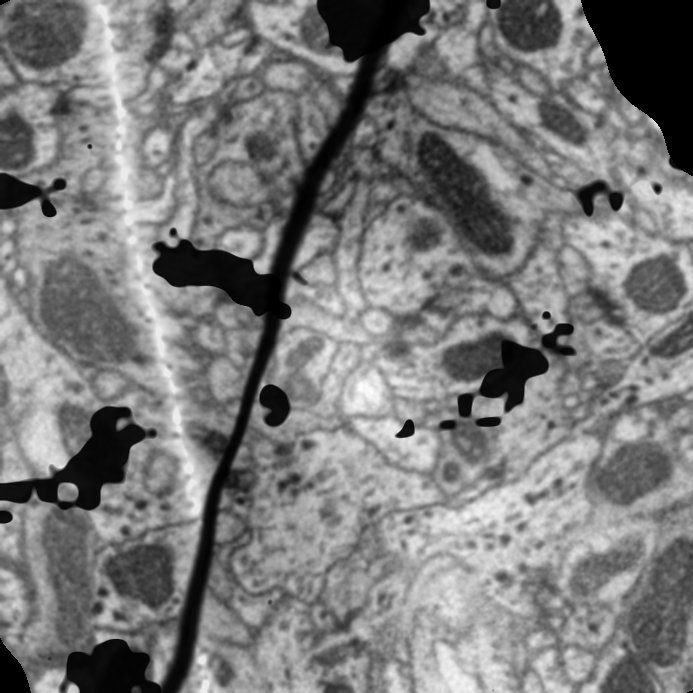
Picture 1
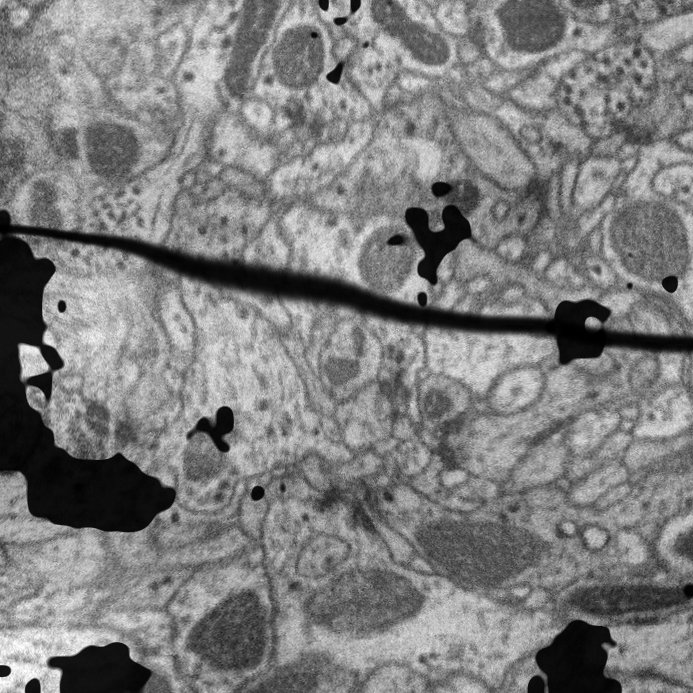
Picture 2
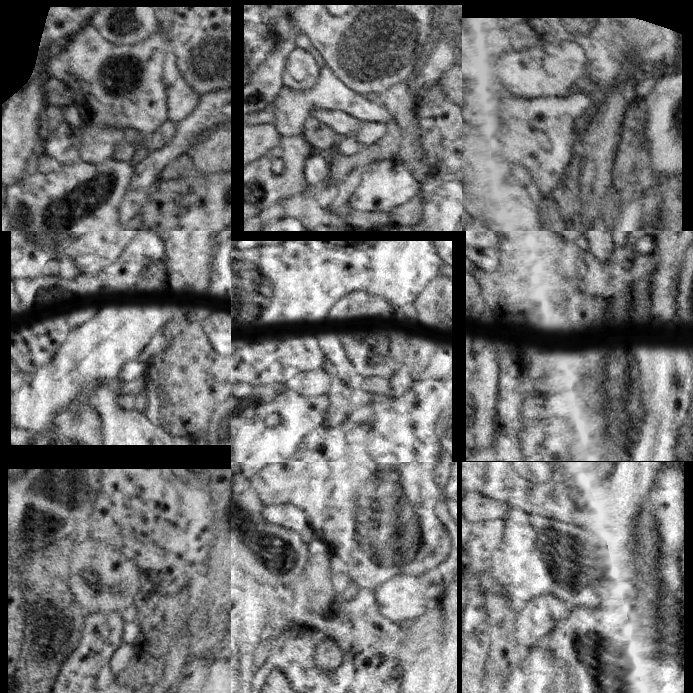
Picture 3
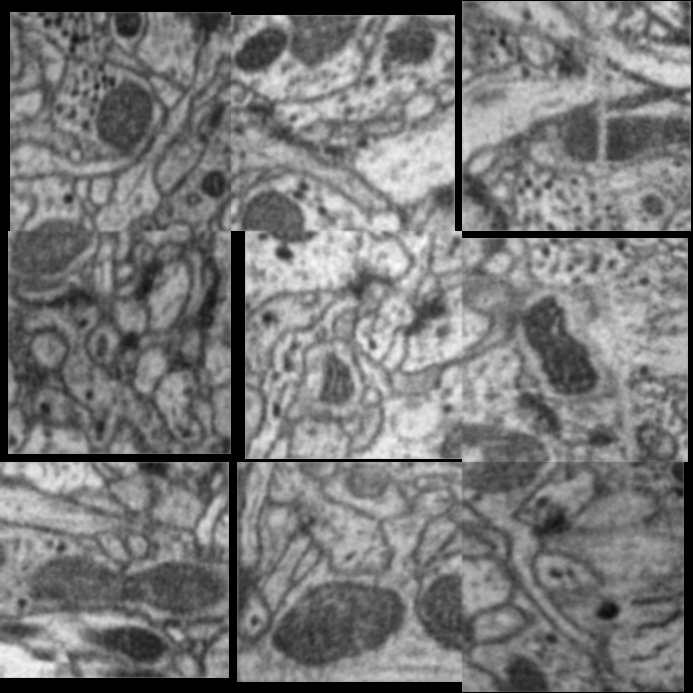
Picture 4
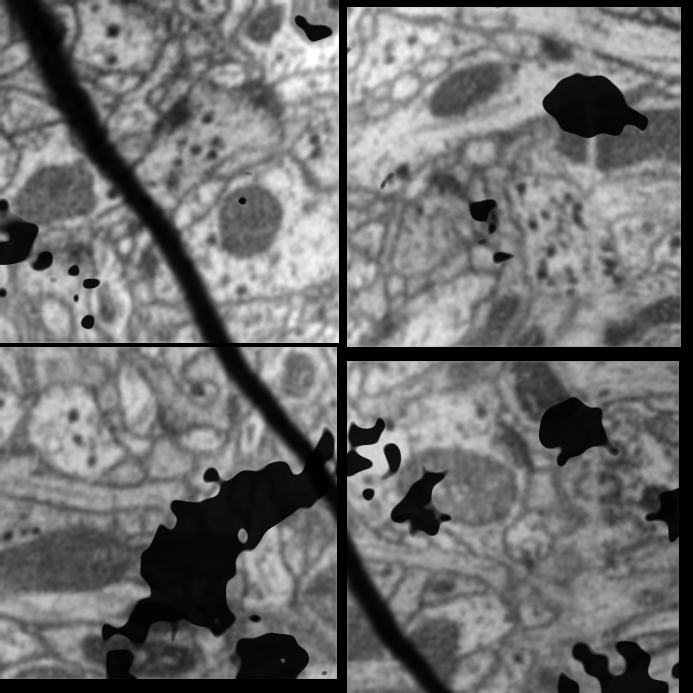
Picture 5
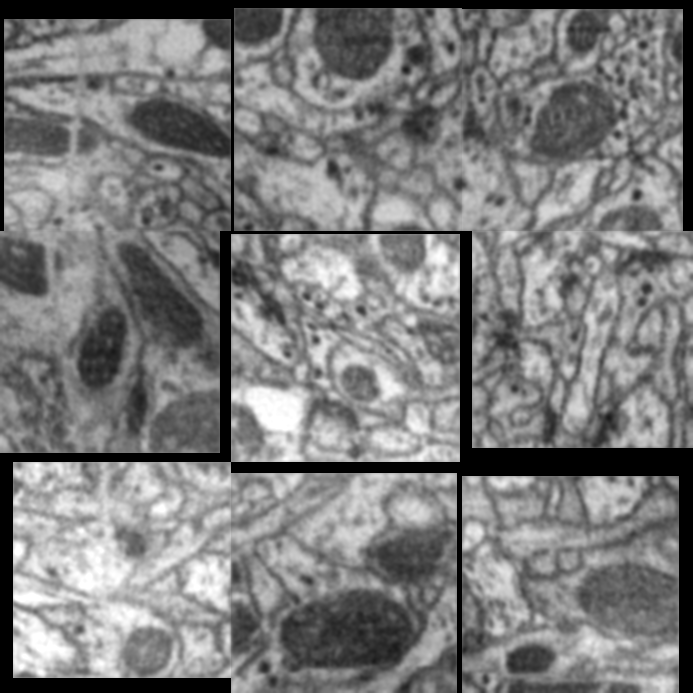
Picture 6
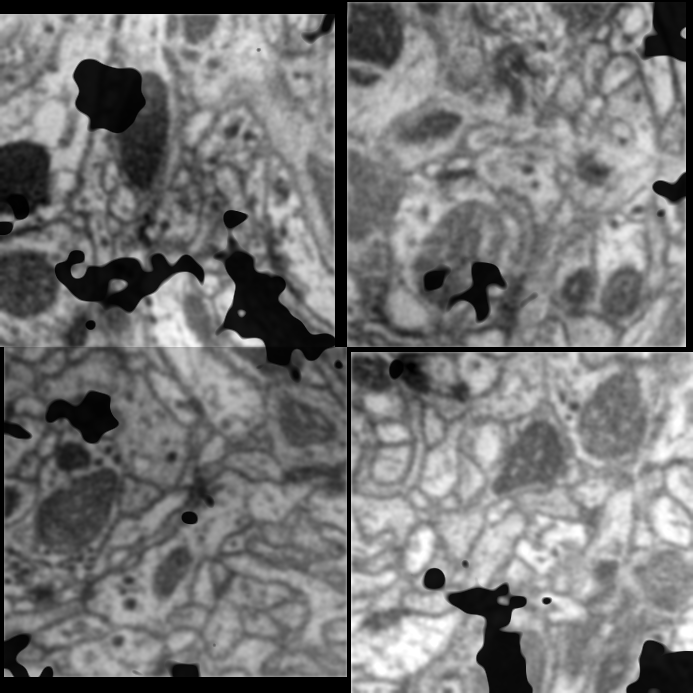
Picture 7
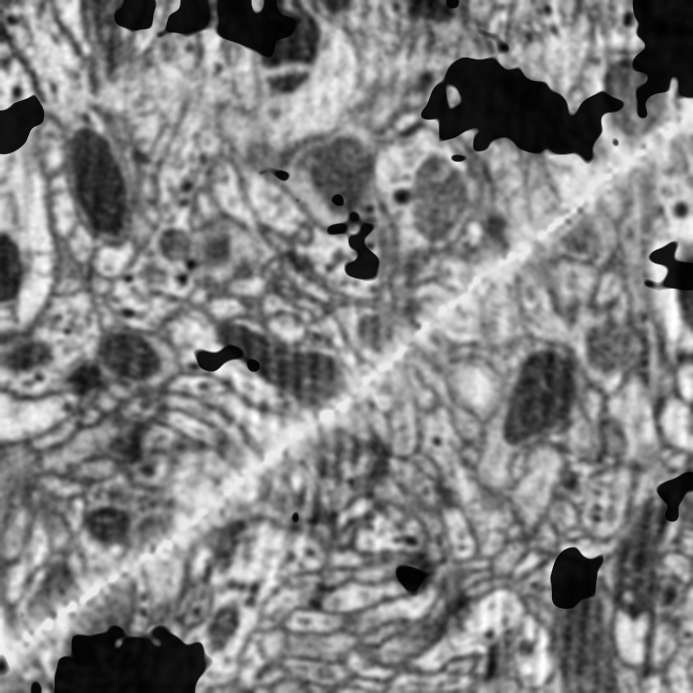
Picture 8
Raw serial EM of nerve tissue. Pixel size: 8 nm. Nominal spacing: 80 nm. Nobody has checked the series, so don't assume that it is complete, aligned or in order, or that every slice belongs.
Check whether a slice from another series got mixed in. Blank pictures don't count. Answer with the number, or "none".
none

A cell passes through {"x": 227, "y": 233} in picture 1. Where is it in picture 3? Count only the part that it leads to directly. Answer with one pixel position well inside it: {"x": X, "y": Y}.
{"x": 473, "y": 235}

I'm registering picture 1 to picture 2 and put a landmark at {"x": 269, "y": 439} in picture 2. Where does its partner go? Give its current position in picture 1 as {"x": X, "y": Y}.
{"x": 276, "y": 490}

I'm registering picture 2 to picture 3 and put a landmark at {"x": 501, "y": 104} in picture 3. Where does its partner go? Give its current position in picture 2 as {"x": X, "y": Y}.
{"x": 675, "y": 371}

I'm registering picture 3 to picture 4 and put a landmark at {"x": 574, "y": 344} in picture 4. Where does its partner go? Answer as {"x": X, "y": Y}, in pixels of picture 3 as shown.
{"x": 246, "y": 550}

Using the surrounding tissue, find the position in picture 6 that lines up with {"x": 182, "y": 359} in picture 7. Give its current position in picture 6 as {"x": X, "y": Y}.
{"x": 408, "y": 224}

